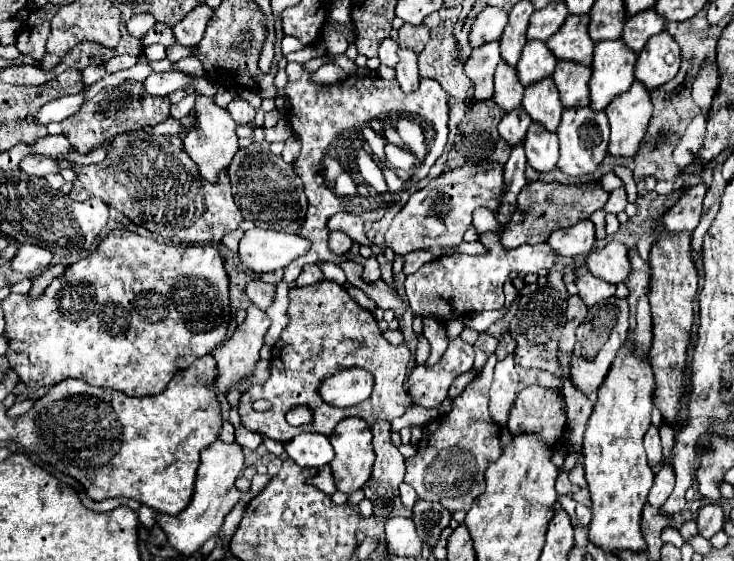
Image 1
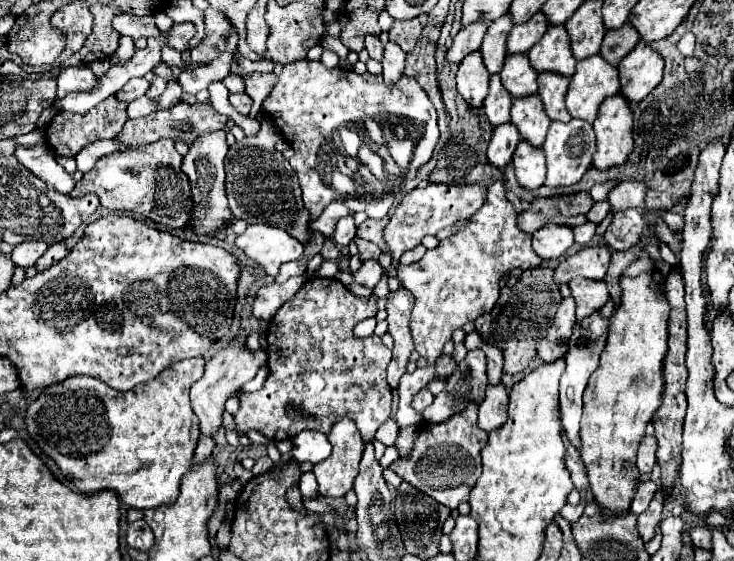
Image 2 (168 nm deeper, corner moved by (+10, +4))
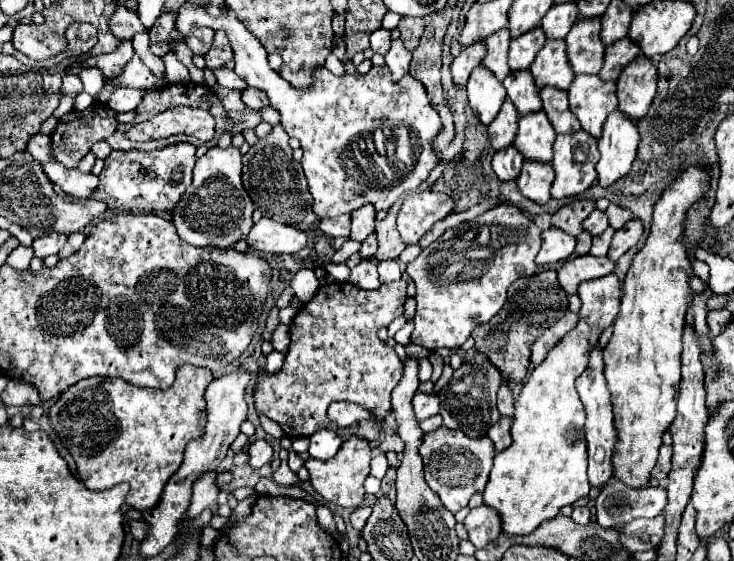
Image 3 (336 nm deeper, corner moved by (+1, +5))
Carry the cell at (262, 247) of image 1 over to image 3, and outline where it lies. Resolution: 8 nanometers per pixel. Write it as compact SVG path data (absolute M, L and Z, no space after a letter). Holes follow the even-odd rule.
M261 218L247 234L247 244L257 252L297 254L299 250L305 248L307 234L293 226L285 226L269 218Z

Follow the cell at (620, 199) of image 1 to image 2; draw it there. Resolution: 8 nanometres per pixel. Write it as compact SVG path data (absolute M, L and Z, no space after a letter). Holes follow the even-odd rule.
M604 199L604 201L598 201L598 203L594 203L594 207L588 211L588 215L586 215L586 219L590 221L590 223L600 223L606 215L608 215L608 211L610 211L610 203Z

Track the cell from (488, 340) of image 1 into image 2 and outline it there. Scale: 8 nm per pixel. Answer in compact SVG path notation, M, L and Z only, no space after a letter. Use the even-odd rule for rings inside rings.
M472 349L446 379L446 389L434 397L434 403L422 415L430 423L444 423L456 413L462 413L470 403L480 405L486 387L486 355L482 349Z

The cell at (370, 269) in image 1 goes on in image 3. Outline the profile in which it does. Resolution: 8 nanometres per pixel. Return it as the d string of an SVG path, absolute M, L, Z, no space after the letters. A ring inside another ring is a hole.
M389 260L389 262L381 262L379 264L379 282L395 282L401 278L401 266L397 260Z

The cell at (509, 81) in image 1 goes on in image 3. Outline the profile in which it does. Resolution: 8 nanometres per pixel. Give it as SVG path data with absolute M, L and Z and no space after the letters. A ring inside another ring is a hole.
M505 98L497 118L489 124L489 138L495 150L503 150L513 142L517 134L517 122L519 122L517 108L513 106L513 102L509 102L509 98Z

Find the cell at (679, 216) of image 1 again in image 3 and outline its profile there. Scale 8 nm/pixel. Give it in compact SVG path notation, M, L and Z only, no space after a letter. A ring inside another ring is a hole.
M633 218L629 220L623 228L619 228L611 240L611 248L609 248L609 258L611 260L619 260L631 246L637 244L637 240L643 234L643 222L641 218Z

